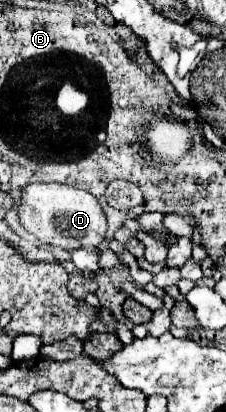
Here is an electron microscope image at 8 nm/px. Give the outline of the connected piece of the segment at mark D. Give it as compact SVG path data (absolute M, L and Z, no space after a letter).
M28 184L20 196L18 218L22 228L28 234L34 234L42 244L60 246L64 250L96 248L106 238L106 216L98 200L84 190L66 184Z

